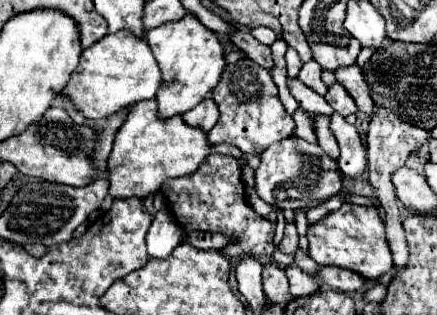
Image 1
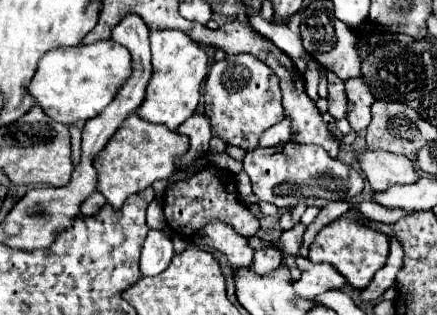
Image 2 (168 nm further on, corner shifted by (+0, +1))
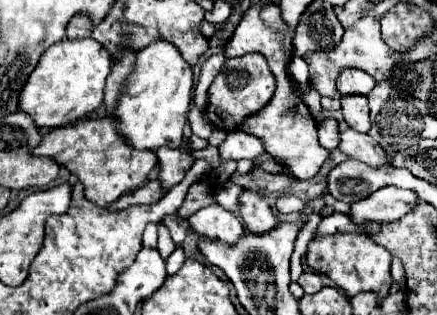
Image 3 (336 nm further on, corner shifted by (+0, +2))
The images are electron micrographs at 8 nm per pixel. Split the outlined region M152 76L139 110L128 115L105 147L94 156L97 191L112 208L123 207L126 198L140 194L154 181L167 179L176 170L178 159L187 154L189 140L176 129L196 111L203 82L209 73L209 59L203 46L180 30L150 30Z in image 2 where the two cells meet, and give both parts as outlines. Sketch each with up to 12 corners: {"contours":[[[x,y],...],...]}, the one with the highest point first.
{"contours":[[[150,30],[153,73],[135,113],[176,132],[210,61],[180,30]],[[134,112],[94,156],[112,208],[168,180],[189,140]]]}

